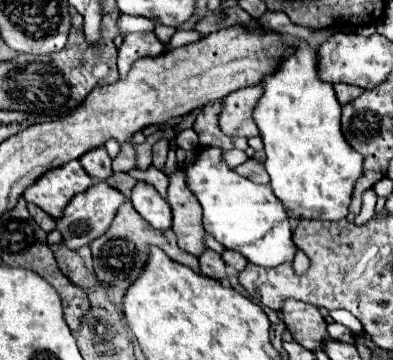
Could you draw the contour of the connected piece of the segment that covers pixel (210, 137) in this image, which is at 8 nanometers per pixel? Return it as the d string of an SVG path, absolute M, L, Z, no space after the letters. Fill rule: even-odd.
M217 100L213 104L207 104L203 108L203 112L197 116L197 120L193 124L193 130L199 136L199 146L201 148L217 146L221 150L231 150L231 148L245 150L247 148L247 140L245 138L229 138L229 136L225 136L219 130L219 124L217 124L219 112L221 112L221 102Z

